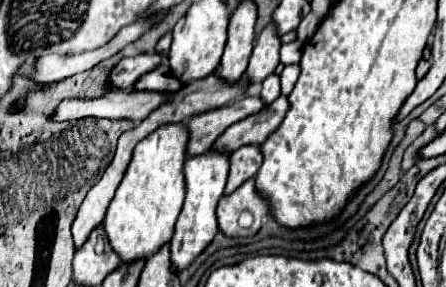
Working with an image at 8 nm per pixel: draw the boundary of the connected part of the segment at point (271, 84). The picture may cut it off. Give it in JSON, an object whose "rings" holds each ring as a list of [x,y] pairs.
{"rings":[[[272,74],[268,76],[262,83],[261,95],[266,106],[270,105],[281,94],[280,76]]]}

